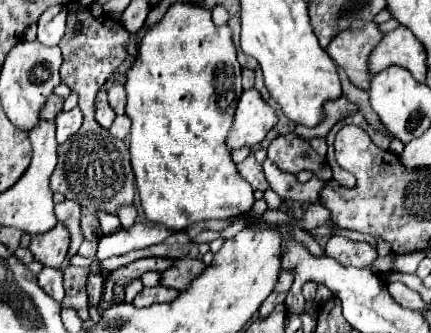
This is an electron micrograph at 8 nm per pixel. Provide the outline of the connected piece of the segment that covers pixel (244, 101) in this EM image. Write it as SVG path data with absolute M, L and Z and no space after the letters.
M256 88L244 90L234 114L234 122L230 134L226 138L226 146L230 152L240 148L254 148L258 146L268 130L276 124L276 112L264 102Z

